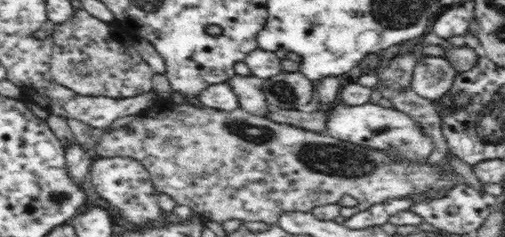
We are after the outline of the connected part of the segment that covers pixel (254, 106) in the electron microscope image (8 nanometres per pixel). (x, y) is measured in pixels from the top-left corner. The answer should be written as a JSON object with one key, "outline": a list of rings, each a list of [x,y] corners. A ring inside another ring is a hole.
{"outline":[[[238,75],[227,79],[226,84],[232,88],[232,91],[238,96],[238,105],[240,108],[253,113],[254,115],[264,116],[270,108],[266,101],[266,96],[262,91],[262,80],[254,75]]]}

